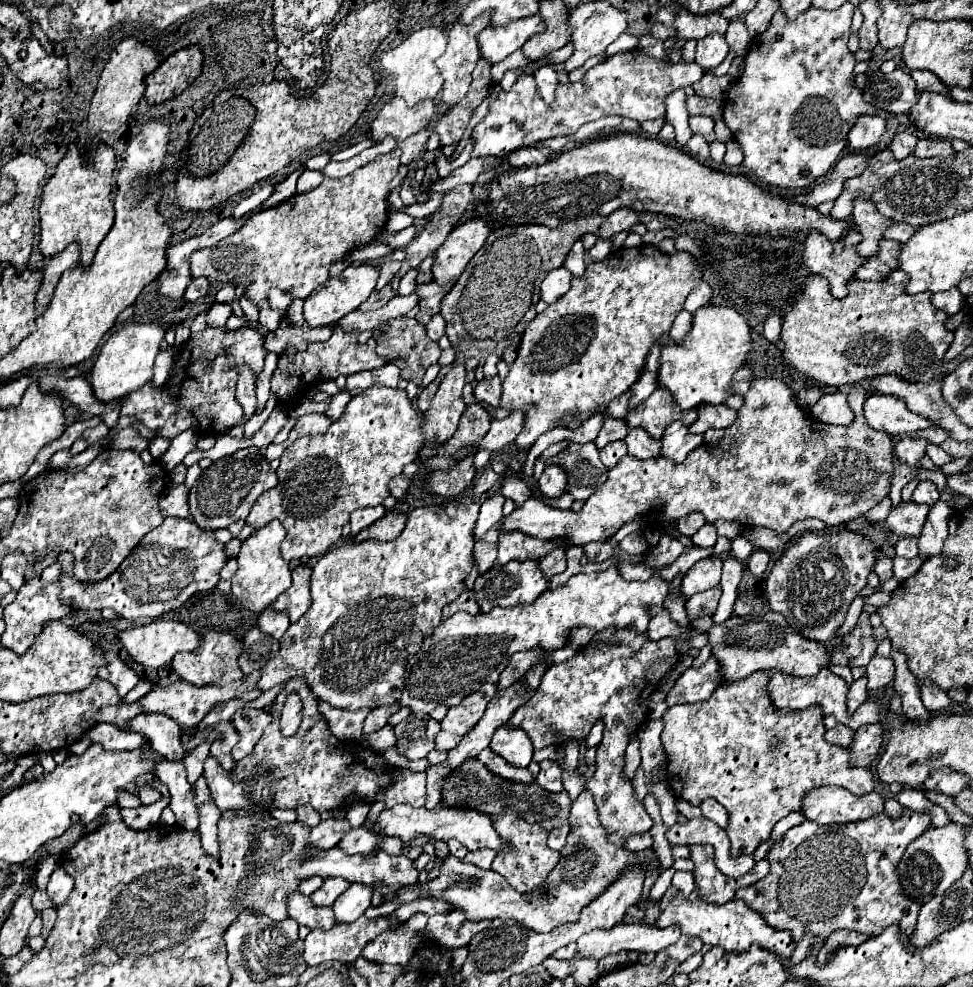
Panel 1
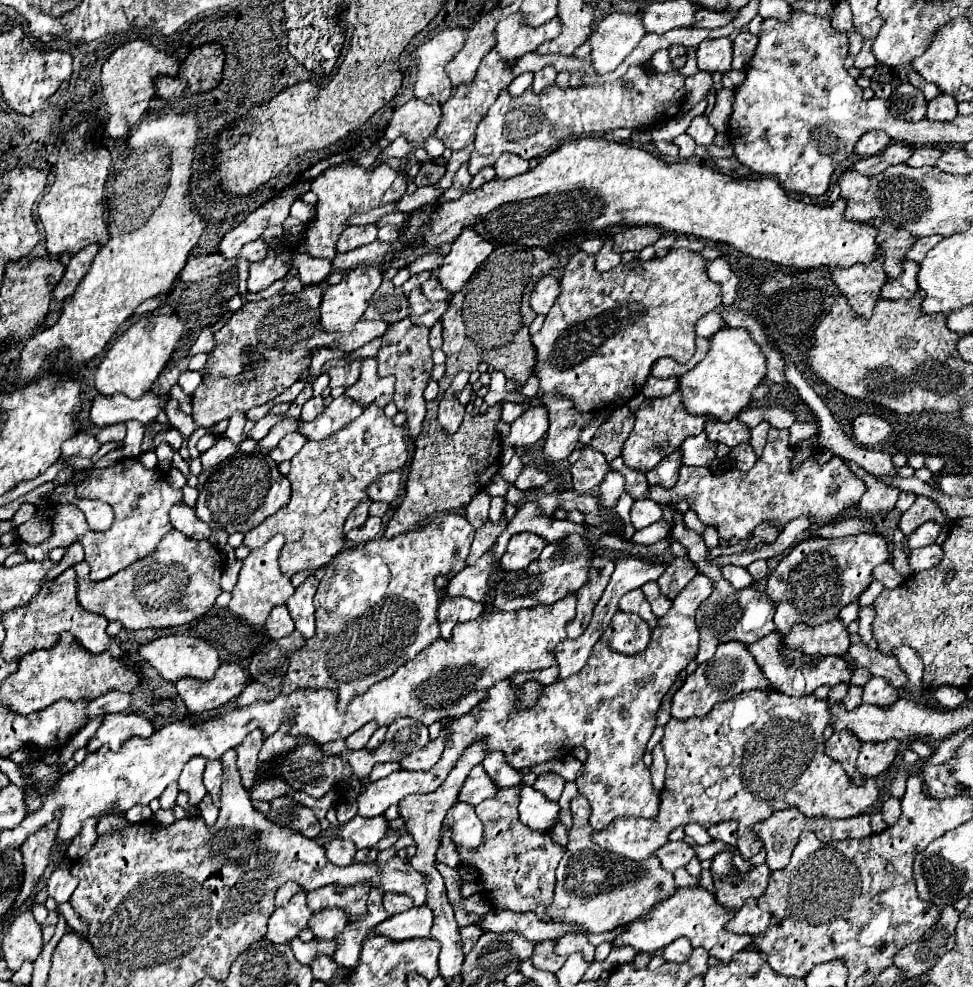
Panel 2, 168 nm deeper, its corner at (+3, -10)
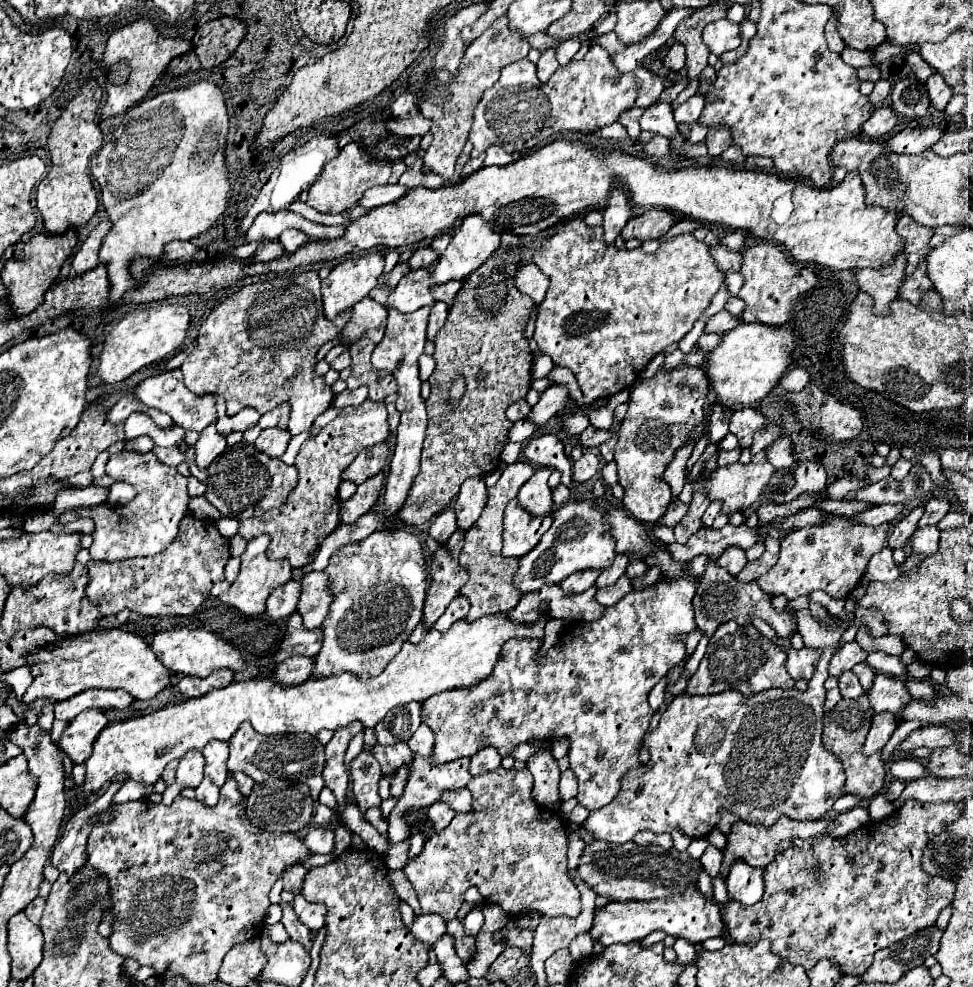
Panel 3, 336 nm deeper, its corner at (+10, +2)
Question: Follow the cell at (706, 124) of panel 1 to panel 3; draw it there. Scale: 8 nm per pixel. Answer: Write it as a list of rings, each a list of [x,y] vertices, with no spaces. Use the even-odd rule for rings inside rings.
[[[697,93],[675,109],[675,121],[677,123],[697,123],[703,113],[703,107],[705,107],[705,97]]]

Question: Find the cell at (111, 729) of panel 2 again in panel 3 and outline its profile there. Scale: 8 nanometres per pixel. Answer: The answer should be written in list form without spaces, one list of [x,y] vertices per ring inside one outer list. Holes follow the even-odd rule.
[[[101,709],[83,711],[81,715],[77,715],[67,723],[67,729],[59,739],[59,747],[63,749],[63,753],[67,753],[71,763],[75,765],[83,763],[89,757],[93,741],[97,739],[99,731],[105,725],[107,725],[105,711]]]

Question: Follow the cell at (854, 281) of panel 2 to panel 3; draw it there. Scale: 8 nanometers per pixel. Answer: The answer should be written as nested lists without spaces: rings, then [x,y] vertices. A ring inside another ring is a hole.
[[[901,253],[895,257],[893,265],[887,265],[883,269],[855,269],[859,289],[875,299],[875,313],[889,315],[889,303],[899,299],[899,287],[901,279],[905,279],[905,267],[907,259]]]

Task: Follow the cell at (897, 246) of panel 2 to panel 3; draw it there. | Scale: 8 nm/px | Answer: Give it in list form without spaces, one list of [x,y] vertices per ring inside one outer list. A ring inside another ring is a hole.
[[[903,215],[897,223],[897,233],[905,239],[905,255],[907,255],[907,275],[913,275],[917,269],[917,263],[927,259],[931,247],[927,247],[929,237],[933,237],[933,231],[927,227],[921,227],[913,221],[913,217]]]

